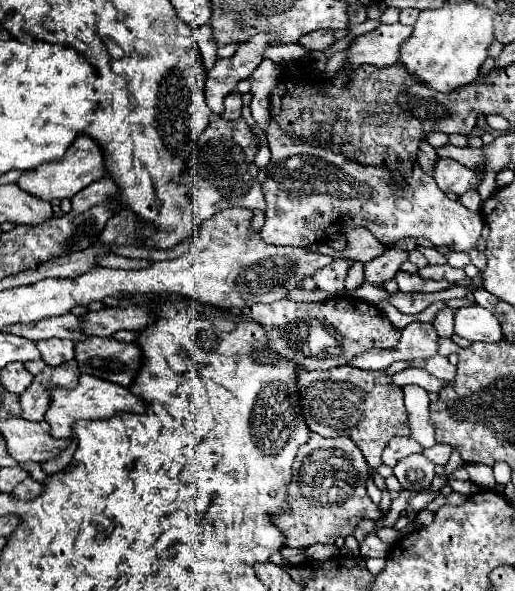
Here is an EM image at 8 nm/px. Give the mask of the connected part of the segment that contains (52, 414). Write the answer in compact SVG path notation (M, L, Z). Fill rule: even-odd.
M80 375L78 385L74 389L52 389L50 391L50 409L46 411L46 421L50 421L50 433L54 439L70 437L72 435L72 423L78 419L108 419L118 411L126 413L142 413L144 401L136 395L132 395L126 387L120 387L116 383L108 383L104 379L96 379L94 375Z

